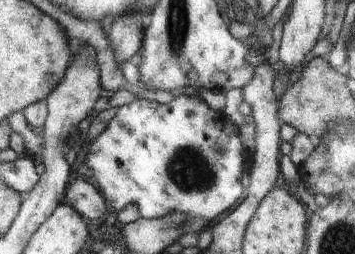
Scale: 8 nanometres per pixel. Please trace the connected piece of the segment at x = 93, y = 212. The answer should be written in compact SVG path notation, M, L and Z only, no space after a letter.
M74 175L68 182L65 202L77 210L85 219L104 218L108 204L98 190L85 177Z

